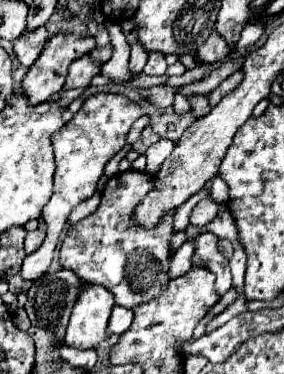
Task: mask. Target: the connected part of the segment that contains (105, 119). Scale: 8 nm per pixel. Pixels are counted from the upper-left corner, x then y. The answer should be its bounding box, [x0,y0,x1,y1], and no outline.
[21,94,143,282]

